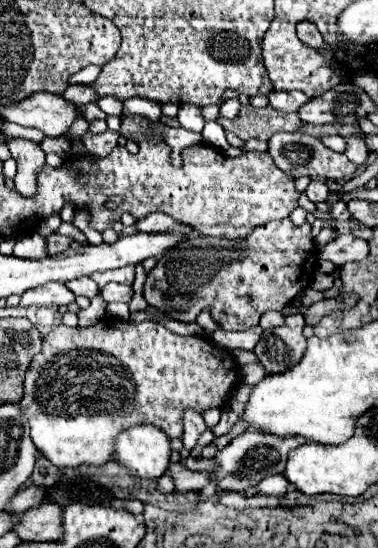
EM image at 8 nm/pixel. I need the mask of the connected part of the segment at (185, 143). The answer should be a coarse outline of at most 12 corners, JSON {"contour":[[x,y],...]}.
{"contour":[[162,127],[172,147],[171,162],[182,166],[181,151],[202,143],[202,133],[182,127]]}

